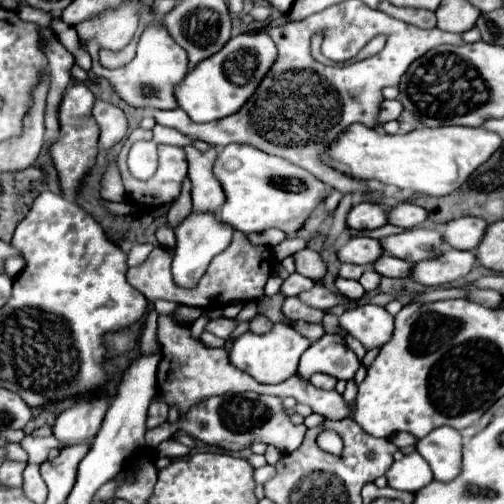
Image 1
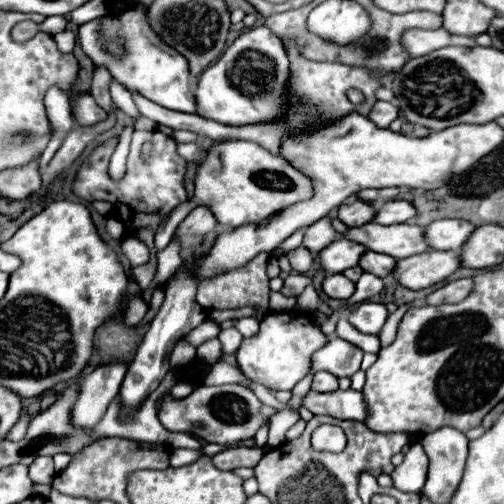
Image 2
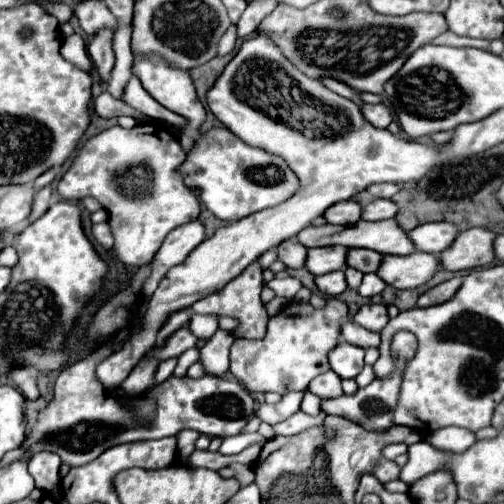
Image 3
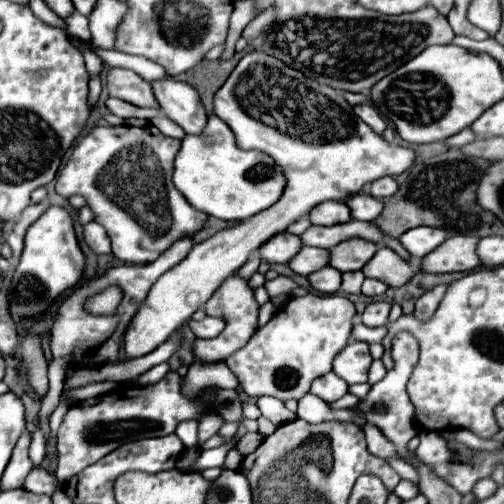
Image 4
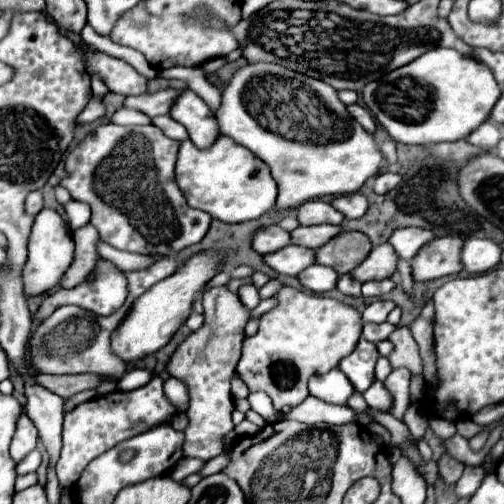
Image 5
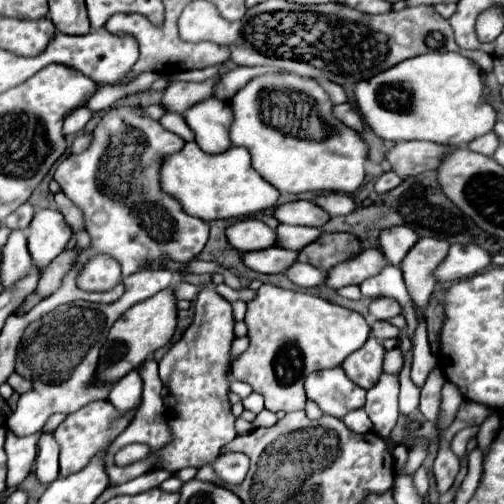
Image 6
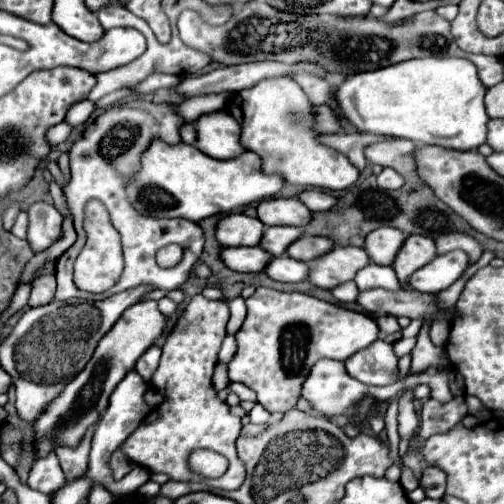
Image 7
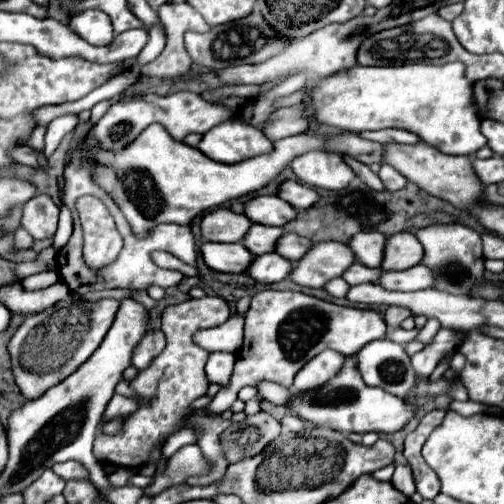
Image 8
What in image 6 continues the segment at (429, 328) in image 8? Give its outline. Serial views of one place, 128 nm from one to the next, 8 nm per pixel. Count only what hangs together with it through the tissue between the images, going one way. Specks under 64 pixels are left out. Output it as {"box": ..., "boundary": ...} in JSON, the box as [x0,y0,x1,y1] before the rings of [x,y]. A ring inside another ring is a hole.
{"box":[384,348,402,374],"boundary":[[[396,348],[396,350],[386,352],[386,356],[384,356],[384,372],[386,372],[386,374],[394,374],[394,372],[400,370],[400,366],[402,366],[400,350]]]}

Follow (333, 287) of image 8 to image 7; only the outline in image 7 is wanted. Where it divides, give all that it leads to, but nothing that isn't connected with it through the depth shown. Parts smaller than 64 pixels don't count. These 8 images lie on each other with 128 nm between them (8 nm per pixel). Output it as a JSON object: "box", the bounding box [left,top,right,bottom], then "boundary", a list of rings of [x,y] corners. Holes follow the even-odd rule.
{"box":[332,282,358,302],"boundary":[[[348,282],[348,284],[340,284],[340,288],[332,288],[332,294],[340,302],[354,302],[358,298],[358,288],[354,282]]]}

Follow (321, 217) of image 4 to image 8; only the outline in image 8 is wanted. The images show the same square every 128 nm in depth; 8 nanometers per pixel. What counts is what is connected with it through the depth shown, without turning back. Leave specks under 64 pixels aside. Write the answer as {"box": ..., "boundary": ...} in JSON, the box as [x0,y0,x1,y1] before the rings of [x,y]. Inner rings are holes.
{"box":[244,196,296,226],"boundary":[[[256,196],[246,202],[244,214],[256,224],[268,226],[286,226],[296,220],[296,208],[284,202],[280,196]]]}

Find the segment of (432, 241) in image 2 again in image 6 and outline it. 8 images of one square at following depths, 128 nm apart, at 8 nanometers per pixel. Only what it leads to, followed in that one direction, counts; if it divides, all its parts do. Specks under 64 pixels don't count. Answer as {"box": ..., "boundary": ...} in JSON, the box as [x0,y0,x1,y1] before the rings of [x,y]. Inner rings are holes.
{"box":[380,228,420,264],"boundary":[[[386,228],[380,234],[380,248],[390,264],[400,264],[418,240],[420,234],[412,228]]]}

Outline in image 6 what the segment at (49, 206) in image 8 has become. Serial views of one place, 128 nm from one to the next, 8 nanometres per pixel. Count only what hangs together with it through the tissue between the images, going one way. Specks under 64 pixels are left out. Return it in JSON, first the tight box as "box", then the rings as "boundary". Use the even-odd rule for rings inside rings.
{"box":[28,210,72,274],"boundary":[[[38,210],[28,232],[28,250],[40,274],[60,252],[66,250],[72,238],[72,230],[58,210]]]}

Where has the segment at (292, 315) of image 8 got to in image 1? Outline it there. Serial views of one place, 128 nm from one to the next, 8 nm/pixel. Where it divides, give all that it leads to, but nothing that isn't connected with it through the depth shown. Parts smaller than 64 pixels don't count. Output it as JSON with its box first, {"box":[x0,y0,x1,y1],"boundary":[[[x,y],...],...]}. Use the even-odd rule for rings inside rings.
{"box":[230,324,312,384],"boundary":[[[276,324],[268,334],[254,334],[254,332],[244,332],[232,342],[230,348],[230,362],[250,374],[254,380],[264,382],[264,384],[278,384],[284,382],[288,376],[294,376],[298,370],[298,360],[300,354],[310,346],[312,342],[304,336],[300,336],[290,324]]]}

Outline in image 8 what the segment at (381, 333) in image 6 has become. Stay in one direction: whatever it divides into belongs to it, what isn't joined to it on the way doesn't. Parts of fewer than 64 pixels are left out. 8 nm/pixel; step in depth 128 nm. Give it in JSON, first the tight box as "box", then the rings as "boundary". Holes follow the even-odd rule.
{"box":[384,306,412,328],"boundary":[[[390,306],[390,308],[384,312],[384,320],[386,320],[388,328],[398,328],[400,322],[402,322],[404,318],[408,318],[408,316],[412,316],[408,310],[396,308],[396,306]]]}

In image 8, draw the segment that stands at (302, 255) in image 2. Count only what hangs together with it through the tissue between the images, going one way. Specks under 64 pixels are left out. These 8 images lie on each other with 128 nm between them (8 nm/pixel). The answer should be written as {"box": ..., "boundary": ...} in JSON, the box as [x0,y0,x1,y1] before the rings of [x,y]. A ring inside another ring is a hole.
{"box":[202,208,252,242],"boundary":[[[218,208],[202,218],[202,236],[208,242],[242,242],[248,234],[252,220],[228,208]]]}

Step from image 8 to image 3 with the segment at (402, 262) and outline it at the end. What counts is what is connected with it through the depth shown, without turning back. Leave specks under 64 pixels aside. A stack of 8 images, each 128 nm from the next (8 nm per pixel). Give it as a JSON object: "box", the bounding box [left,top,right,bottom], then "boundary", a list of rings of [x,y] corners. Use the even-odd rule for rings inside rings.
{"box":[440,228,496,270],"boundary":[[[470,228],[460,232],[458,240],[440,254],[444,270],[468,270],[480,268],[494,262],[494,240],[496,234],[486,228]]]}

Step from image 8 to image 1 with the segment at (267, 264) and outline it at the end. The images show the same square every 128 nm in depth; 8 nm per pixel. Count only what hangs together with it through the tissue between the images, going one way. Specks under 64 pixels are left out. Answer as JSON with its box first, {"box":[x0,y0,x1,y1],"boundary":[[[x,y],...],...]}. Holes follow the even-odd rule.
{"box":[336,278,366,300],"boundary":[[[338,278],[336,280],[336,288],[340,290],[340,294],[344,294],[346,298],[350,298],[350,300],[358,300],[358,298],[362,298],[366,292],[364,292],[364,288],[356,282],[356,280],[346,280],[346,278]]]}

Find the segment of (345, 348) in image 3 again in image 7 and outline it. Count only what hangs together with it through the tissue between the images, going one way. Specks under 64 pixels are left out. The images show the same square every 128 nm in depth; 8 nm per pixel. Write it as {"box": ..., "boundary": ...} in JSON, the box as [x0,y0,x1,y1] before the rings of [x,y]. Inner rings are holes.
{"box":[346,340,398,386],"boundary":[[[376,340],[368,348],[352,354],[346,360],[346,370],[352,378],[364,384],[388,386],[396,382],[398,358],[392,350],[392,344],[384,340]]]}

